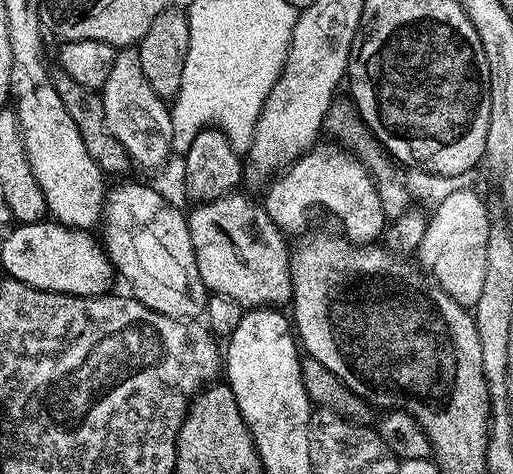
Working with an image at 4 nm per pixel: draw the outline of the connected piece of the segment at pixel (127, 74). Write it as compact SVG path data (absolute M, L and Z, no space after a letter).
M123 47L115 54L113 71L105 81L101 90L103 98L103 124L106 132L117 141L127 153L132 166L140 165L143 169L159 169L167 161L167 156L172 156L171 140L173 139L173 123L168 104L154 93L145 75L141 71L138 52L131 47Z

